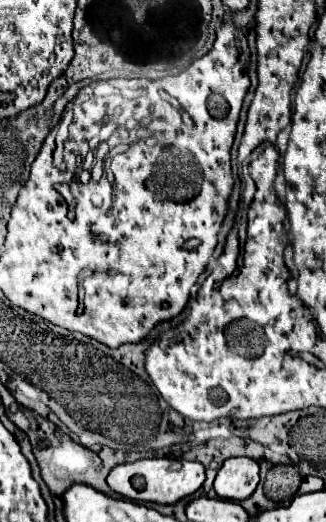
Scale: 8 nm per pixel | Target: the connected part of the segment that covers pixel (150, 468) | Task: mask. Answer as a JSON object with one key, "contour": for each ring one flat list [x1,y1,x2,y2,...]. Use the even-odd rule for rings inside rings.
{"contour":[[152,458,138,460,132,464,120,464,108,474,108,486,134,502,156,502,156,504,176,504,184,496,194,494,204,484,204,466,200,462,186,462,178,470,172,468,172,460,168,458]]}

